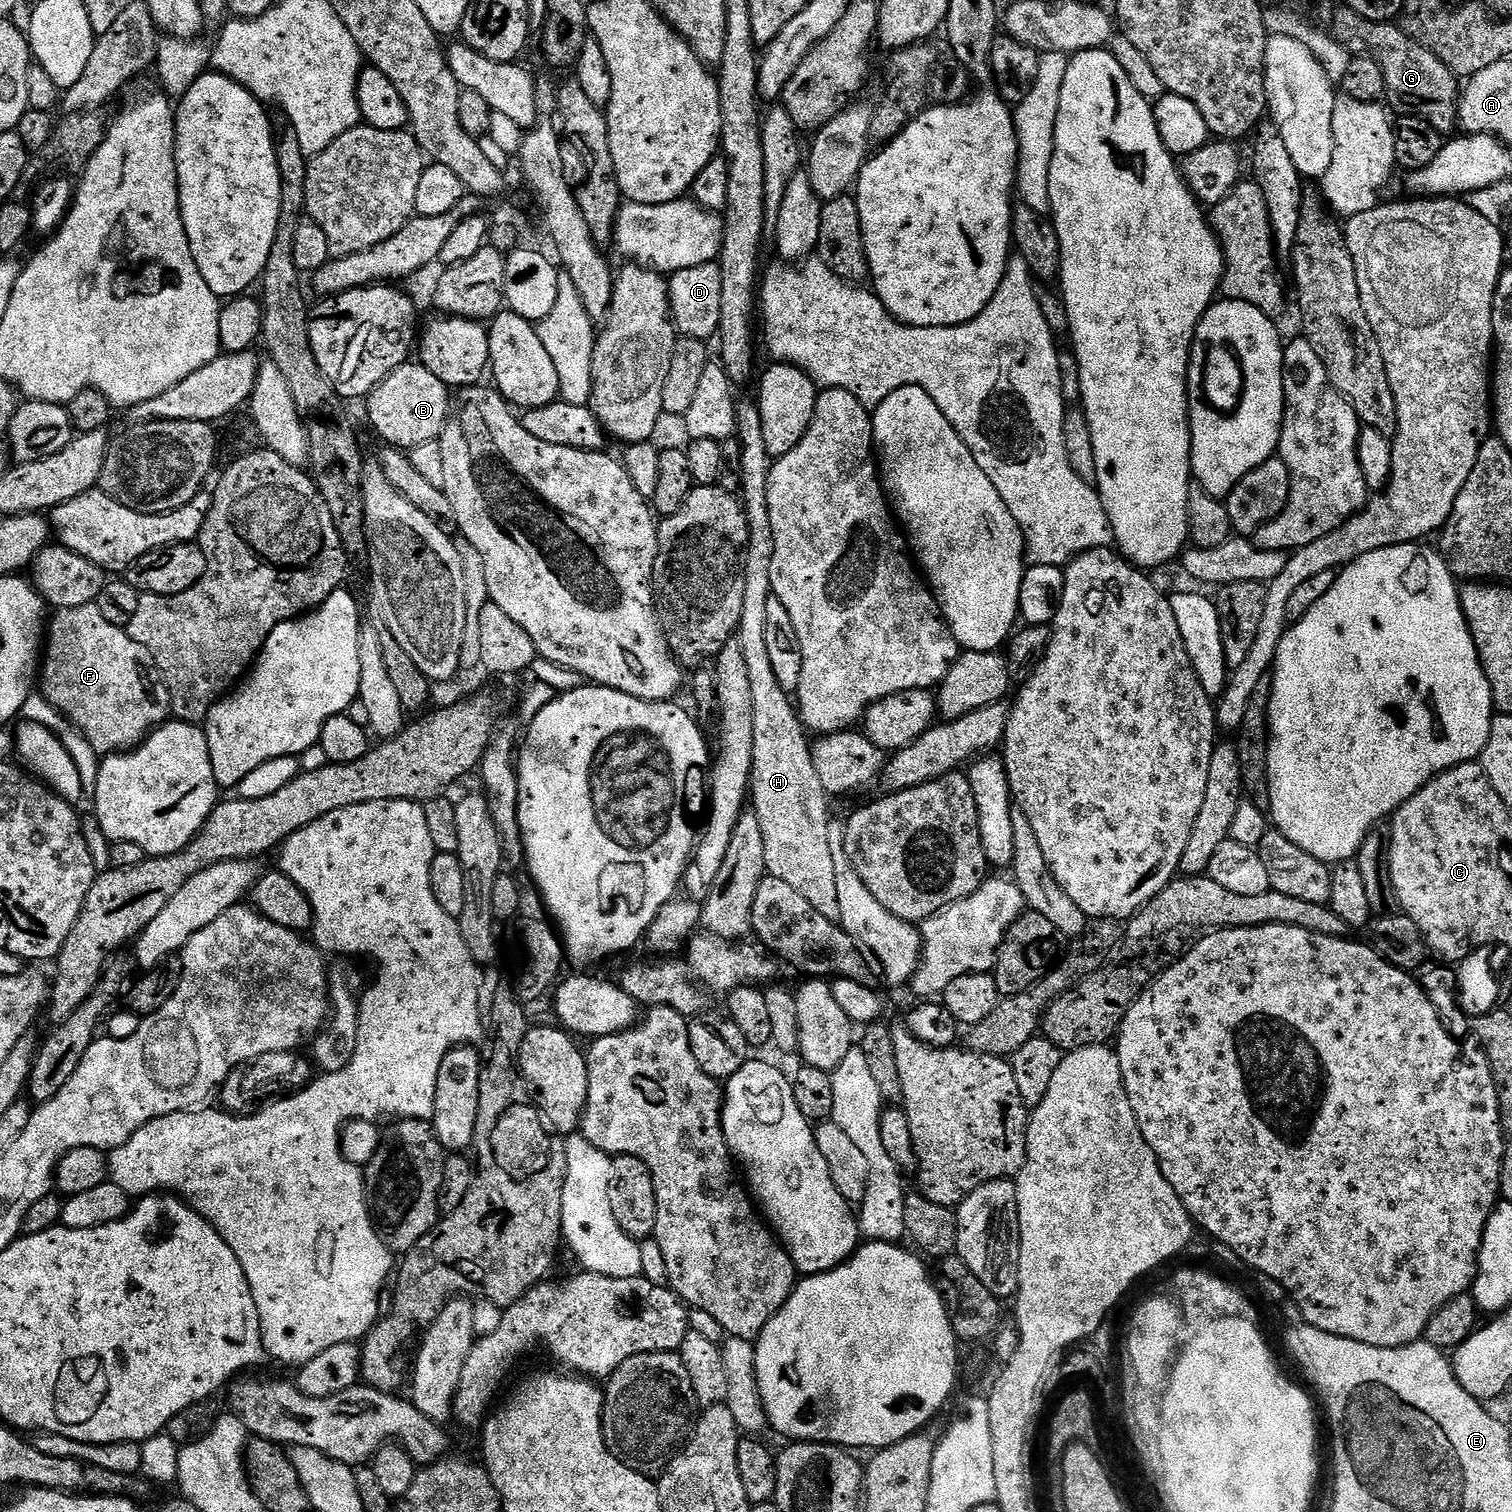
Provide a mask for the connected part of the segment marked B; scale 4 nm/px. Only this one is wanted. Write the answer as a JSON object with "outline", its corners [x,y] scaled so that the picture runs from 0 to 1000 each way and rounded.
{"outline":[[[268,239],[242,263],[243,278],[255,294],[272,298],[285,291],[290,292],[300,270],[300,263],[296,261],[297,256],[278,240]]]}

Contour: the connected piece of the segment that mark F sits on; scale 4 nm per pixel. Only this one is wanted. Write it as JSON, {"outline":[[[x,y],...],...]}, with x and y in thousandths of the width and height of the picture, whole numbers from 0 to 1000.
{"outline":[[[58,399],[51,402],[40,402],[36,407],[35,410],[34,408],[30,415],[30,428],[28,431],[28,441],[25,444],[25,455],[29,462],[32,463],[40,470],[40,474],[44,475],[56,486],[57,491],[60,491],[60,493],[65,499],[79,499],[89,495],[91,492],[95,492],[98,485],[103,483],[112,474],[111,457],[106,444],[103,442],[101,433],[93,426],[89,425],[89,422],[86,422],[83,416],[70,411],[70,409],[67,409],[67,403],[65,403],[63,399]]]}

